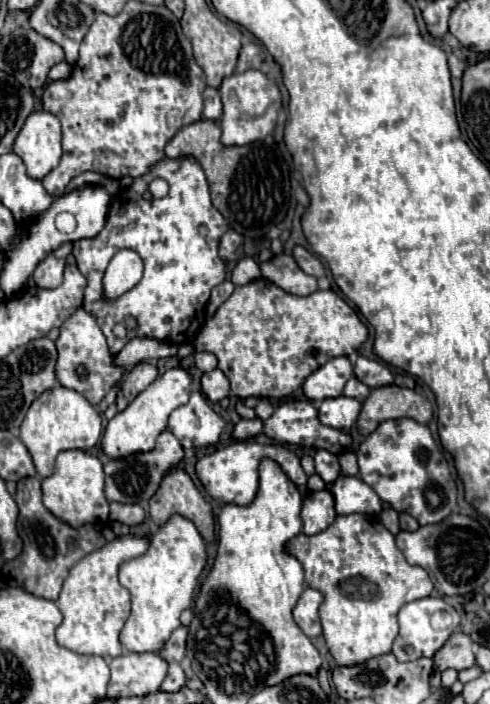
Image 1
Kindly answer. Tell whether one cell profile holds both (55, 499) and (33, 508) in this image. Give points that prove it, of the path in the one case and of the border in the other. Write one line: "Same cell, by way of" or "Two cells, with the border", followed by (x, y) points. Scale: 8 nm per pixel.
Two cells, with the border (41, 479), (42, 502), (44, 503), (44, 506), (62, 522), (69, 524), (72, 528), (81, 528), (86, 524), (109, 522)

